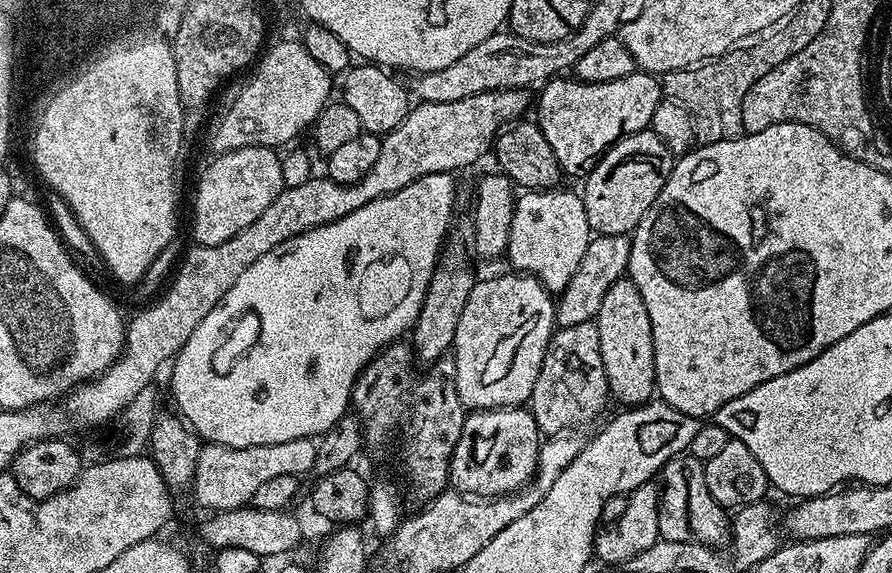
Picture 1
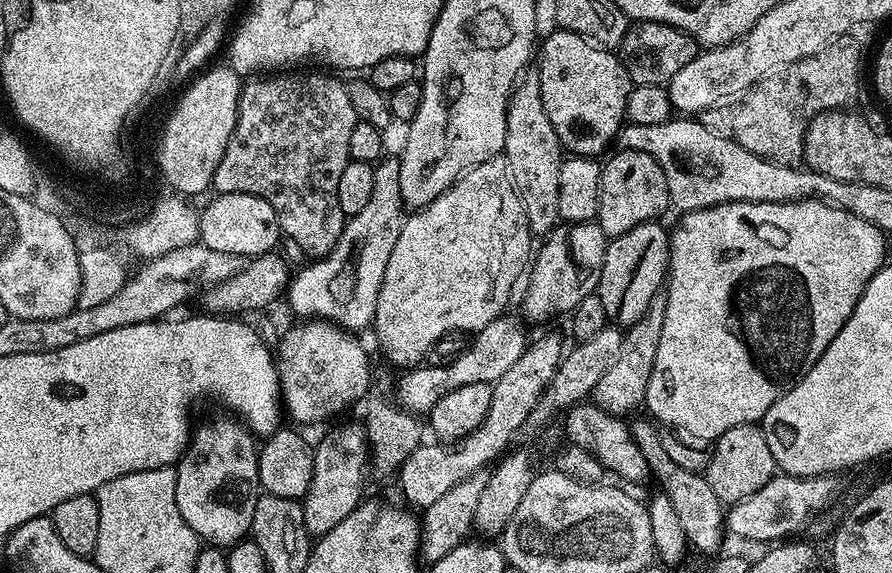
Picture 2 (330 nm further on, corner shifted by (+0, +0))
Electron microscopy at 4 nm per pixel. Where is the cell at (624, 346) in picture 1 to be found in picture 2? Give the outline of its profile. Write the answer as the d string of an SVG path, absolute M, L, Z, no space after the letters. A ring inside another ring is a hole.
M649 222L634 226L634 230L626 230L626 234L613 236L607 241L602 262L600 282L596 285L595 295L600 297L604 319L615 322L621 329L627 330L642 319L648 312L650 302L661 291L668 271L668 237L666 228L660 222Z

